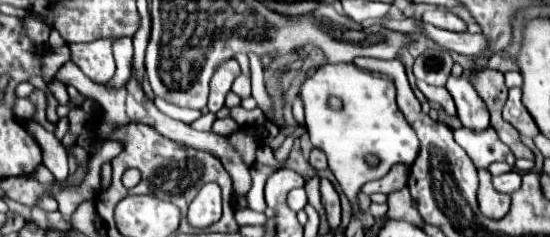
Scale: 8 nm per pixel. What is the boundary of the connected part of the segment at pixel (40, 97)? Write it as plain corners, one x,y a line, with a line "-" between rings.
35,88
35,90
29,94
29,100
31,100
31,104
35,104
33,120
35,120
35,122
39,122
39,124
43,124
49,132
53,132
53,130
55,130
55,126
53,126
53,124
49,124
49,122
47,122
47,118
45,118
45,110
47,110
47,94
45,94
43,90

